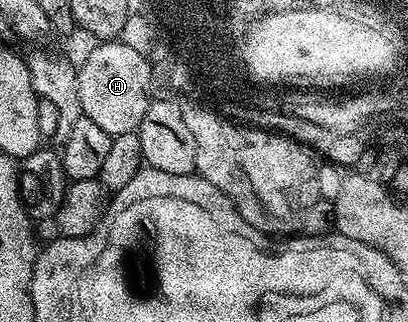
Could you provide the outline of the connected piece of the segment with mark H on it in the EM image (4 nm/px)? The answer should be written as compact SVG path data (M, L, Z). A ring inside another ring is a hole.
M102 41L86 55L86 60L78 67L78 88L80 105L85 118L96 121L104 133L111 137L120 133L137 131L148 105L150 95L151 60L142 56L131 46L121 41Z

